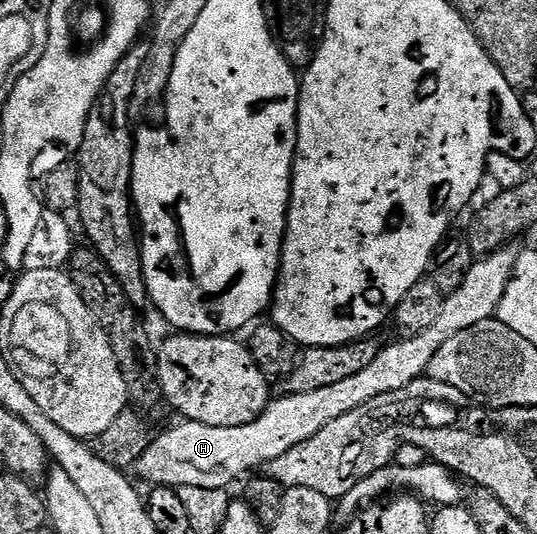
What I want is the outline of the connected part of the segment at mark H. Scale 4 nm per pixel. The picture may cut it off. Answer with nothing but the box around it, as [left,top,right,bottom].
[133,246,520,490]

